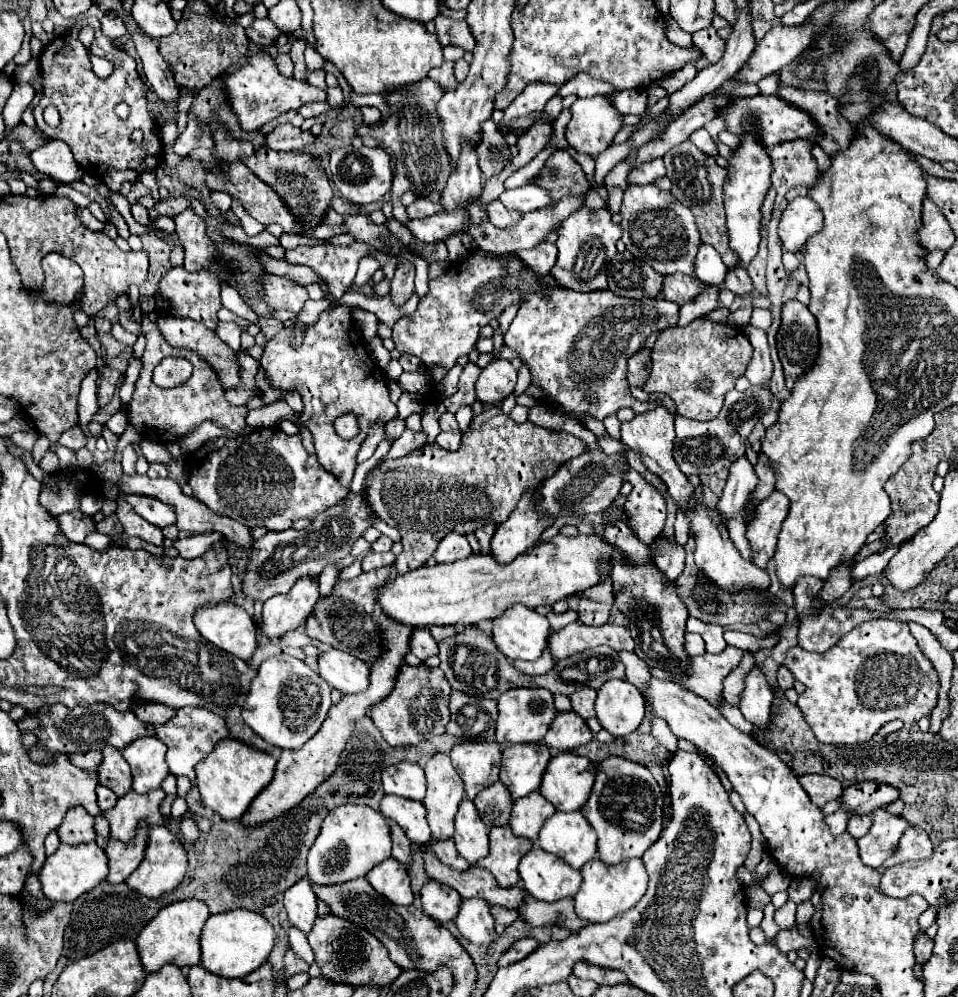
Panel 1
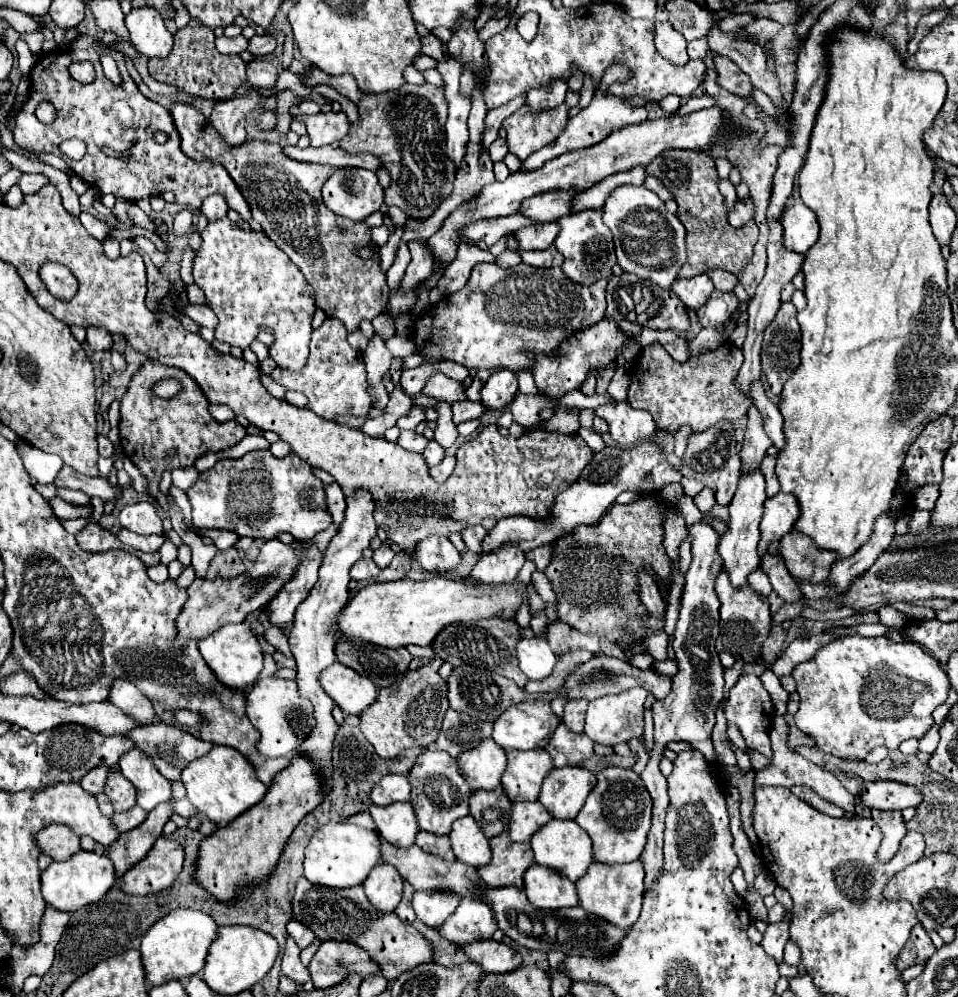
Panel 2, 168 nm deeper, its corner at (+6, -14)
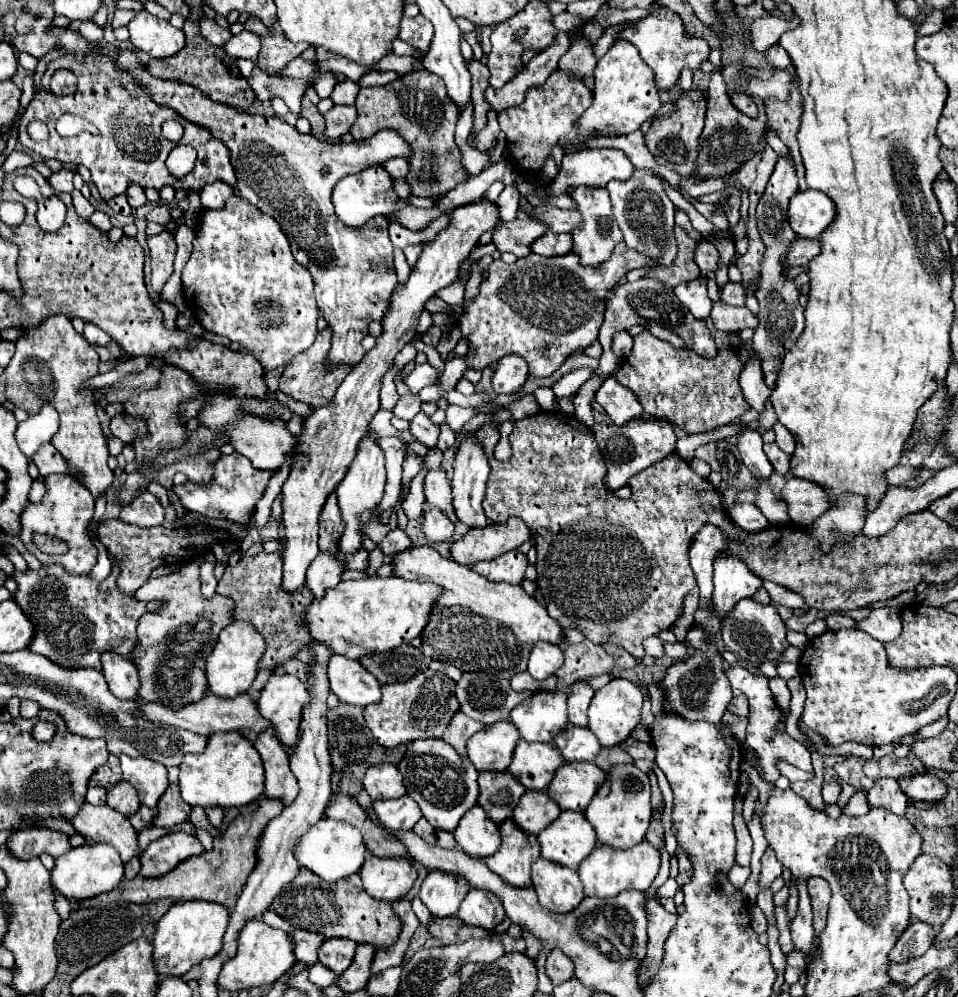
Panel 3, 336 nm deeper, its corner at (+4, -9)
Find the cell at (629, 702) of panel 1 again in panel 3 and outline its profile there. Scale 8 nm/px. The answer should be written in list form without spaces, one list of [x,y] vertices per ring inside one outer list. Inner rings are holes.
[[[615,678],[613,682],[595,692],[589,706],[589,730],[597,736],[601,746],[617,746],[641,722],[641,706],[643,706],[643,694],[639,686],[629,680]]]

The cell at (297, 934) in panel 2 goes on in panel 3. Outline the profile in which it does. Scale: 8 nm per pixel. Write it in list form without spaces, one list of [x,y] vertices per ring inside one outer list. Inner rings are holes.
[[[293,930],[291,932],[293,944],[295,944],[295,956],[297,960],[303,960],[305,964],[313,966],[317,962],[317,948],[325,940],[321,934],[309,932],[309,930]]]

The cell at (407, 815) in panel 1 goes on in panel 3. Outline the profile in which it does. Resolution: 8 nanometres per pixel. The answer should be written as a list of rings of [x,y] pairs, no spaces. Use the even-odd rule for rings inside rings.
[[[405,794],[397,800],[373,802],[379,822],[389,830],[411,830],[421,820],[419,806]]]

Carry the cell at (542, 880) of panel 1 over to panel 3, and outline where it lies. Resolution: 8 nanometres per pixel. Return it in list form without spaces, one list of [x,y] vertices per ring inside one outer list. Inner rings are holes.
[[[539,858],[533,864],[531,880],[541,906],[545,906],[547,910],[565,914],[573,910],[581,902],[581,898],[585,898],[577,872],[545,858]]]

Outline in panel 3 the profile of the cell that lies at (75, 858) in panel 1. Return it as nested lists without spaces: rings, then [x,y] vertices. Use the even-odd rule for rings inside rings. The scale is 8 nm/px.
[[[85,844],[79,848],[71,848],[63,856],[55,858],[55,868],[51,872],[51,884],[57,892],[61,892],[71,902],[83,902],[95,898],[103,892],[117,888],[123,878],[123,862],[117,850],[109,844]]]

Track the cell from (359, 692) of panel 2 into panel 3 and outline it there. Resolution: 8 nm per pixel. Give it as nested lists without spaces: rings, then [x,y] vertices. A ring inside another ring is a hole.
[[[333,654],[329,658],[327,676],[331,682],[331,692],[345,704],[369,706],[381,700],[381,684],[357,660]]]

